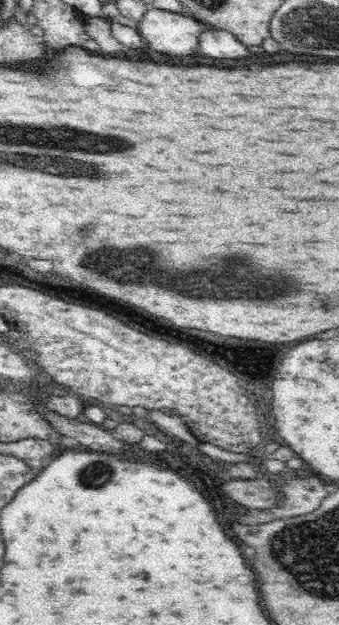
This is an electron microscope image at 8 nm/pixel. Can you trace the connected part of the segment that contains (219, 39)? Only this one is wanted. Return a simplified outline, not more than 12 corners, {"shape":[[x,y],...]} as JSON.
{"shape":[[224,30],[200,36],[204,56],[236,60],[250,56],[248,48]]}

